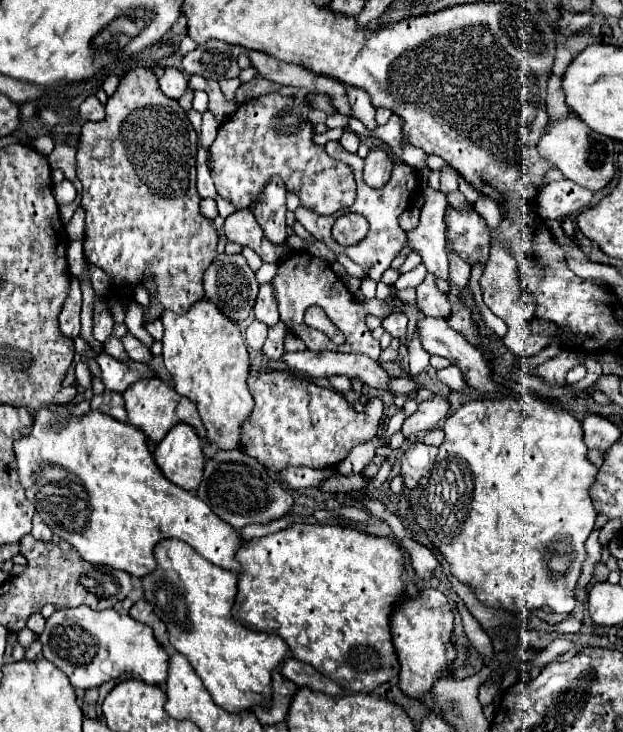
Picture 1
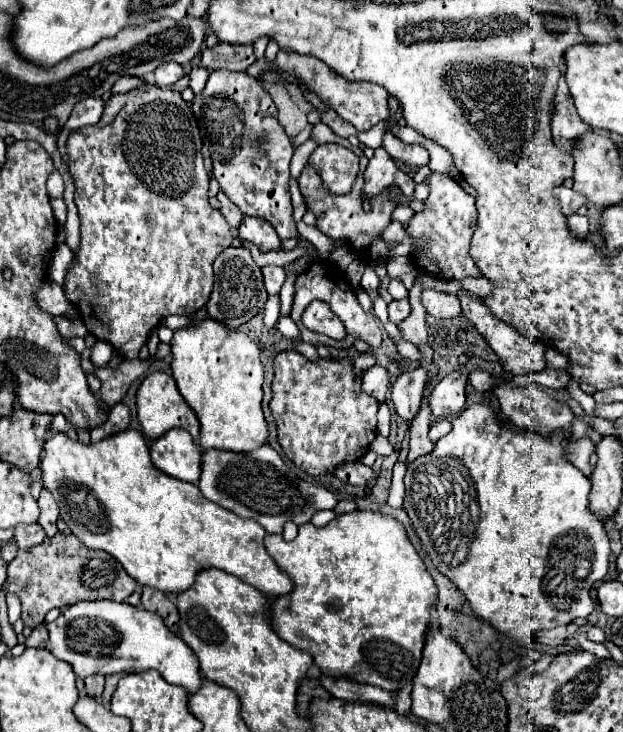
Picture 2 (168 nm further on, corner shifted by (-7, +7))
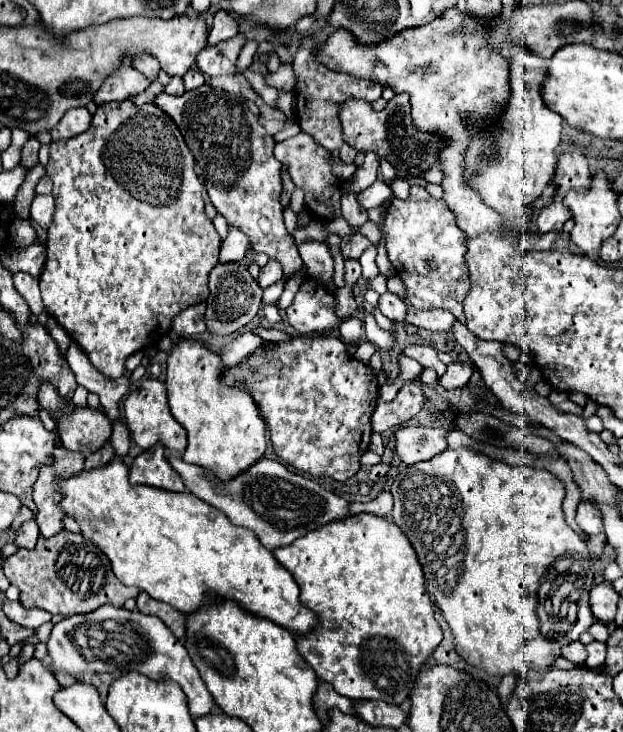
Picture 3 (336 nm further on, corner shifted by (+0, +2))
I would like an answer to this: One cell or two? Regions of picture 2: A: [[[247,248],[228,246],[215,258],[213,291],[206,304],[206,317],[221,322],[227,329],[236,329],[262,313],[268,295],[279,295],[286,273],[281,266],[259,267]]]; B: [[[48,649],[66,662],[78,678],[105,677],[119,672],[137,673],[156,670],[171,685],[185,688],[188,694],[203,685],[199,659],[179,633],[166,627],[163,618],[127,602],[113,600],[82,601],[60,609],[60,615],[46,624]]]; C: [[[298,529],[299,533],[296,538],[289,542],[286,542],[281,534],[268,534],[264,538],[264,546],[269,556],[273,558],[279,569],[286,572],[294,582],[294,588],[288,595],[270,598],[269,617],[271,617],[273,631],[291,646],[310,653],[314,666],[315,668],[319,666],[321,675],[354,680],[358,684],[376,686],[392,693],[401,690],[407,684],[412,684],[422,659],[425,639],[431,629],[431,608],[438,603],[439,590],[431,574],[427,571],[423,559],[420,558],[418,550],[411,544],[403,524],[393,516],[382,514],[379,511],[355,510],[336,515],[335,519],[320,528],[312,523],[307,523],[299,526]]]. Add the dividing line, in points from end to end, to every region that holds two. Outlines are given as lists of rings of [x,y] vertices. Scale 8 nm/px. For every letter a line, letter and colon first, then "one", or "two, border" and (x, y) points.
A: two, border (261, 267), (263, 285), (268, 294)
B: one
C: one

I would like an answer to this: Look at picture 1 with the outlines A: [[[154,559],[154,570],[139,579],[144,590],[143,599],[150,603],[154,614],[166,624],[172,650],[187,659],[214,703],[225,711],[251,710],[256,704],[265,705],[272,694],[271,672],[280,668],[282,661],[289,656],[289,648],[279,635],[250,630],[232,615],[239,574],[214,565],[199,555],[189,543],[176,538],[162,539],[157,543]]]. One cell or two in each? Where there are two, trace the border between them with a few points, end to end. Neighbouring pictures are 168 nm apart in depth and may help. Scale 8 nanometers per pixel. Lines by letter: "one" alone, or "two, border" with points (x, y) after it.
A: one

